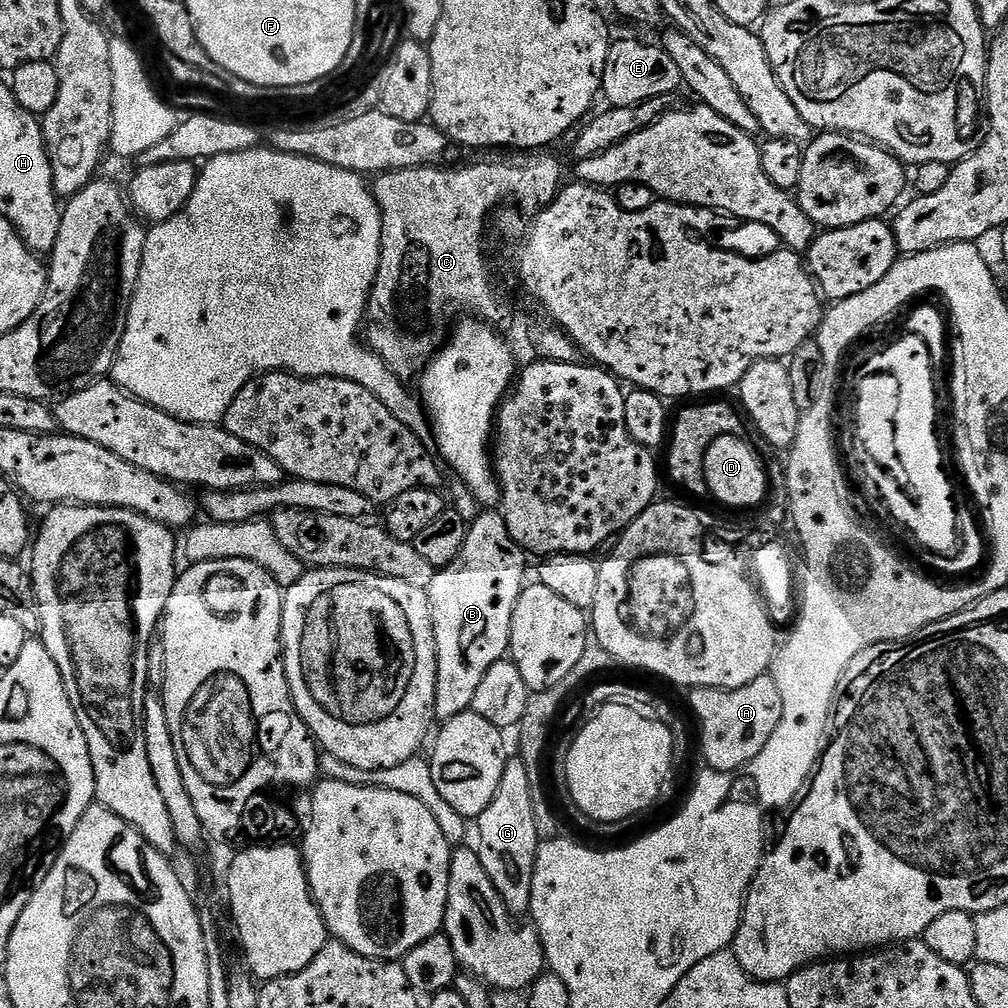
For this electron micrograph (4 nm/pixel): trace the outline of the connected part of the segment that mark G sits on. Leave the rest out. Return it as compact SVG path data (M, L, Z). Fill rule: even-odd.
M519 758L509 759L504 765L502 782L486 810L481 816L475 817L476 832L480 835L478 851L480 861L490 874L490 882L494 882L494 890L502 898L502 902L507 906L513 917L520 918L520 915L527 913L532 907L532 875L536 865L536 855L542 843L536 823L534 822L534 798L532 797L532 787L530 786L530 774L526 774L526 766Z

